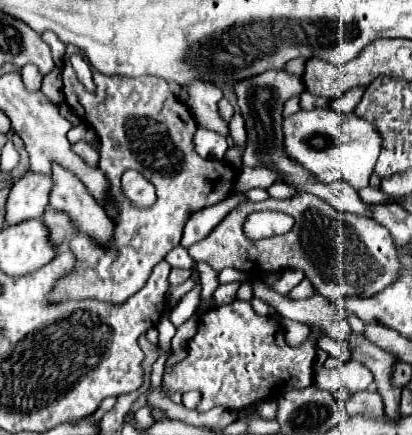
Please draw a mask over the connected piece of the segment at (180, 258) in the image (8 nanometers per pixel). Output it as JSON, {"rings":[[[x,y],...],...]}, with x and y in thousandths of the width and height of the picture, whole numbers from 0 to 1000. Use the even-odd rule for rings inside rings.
{"rings":[[[437,561],[422,566],[408,584],[403,584],[403,598],[422,611],[422,616],[466,616],[471,611],[471,598],[466,589],[456,584],[451,570],[442,570]]]}

